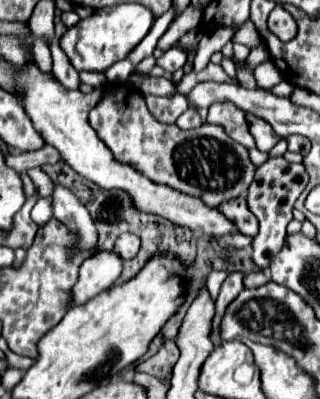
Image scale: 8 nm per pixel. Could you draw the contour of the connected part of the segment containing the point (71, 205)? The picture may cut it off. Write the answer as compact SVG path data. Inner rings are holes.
M55 185L53 189L53 215L57 221L63 221L63 225L67 225L71 233L77 235L75 245L71 247L73 253L83 253L83 249L97 249L99 233L95 223L91 221L89 211L69 189L61 185Z

